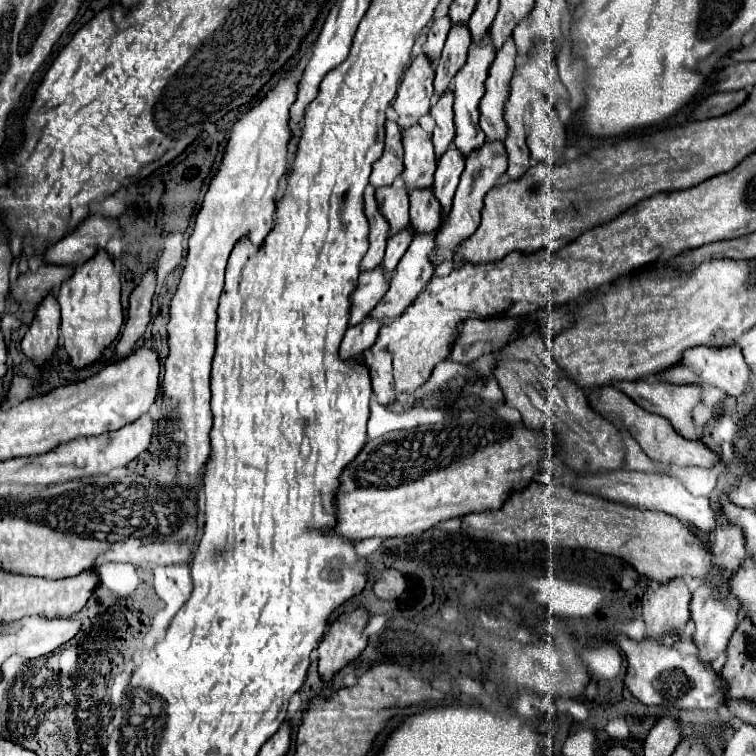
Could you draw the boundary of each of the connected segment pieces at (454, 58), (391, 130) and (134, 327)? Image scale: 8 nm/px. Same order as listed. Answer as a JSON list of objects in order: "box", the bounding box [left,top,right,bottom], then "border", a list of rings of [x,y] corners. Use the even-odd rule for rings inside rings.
[{"box":[434,23,472,95],"border":[[[454,23],[448,37],[446,37],[446,45],[444,45],[442,57],[436,67],[436,79],[434,79],[436,95],[442,95],[448,89],[452,77],[464,65],[468,43],[472,43],[472,35],[470,35],[468,25]]]},{"box":[370,121,404,187],"border":[[[386,121],[384,129],[386,129],[386,149],[380,161],[372,165],[370,175],[370,183],[374,187],[392,183],[404,171],[404,149],[400,141],[400,127],[396,121]]]},{"box":[114,267,158,359],"border":[[[150,267],[142,277],[136,289],[130,293],[128,299],[128,319],[122,327],[120,337],[114,341],[114,355],[118,359],[124,359],[126,355],[132,353],[134,343],[144,335],[148,323],[150,323],[150,309],[152,309],[152,299],[158,293],[158,283],[156,283],[156,269]]]}]

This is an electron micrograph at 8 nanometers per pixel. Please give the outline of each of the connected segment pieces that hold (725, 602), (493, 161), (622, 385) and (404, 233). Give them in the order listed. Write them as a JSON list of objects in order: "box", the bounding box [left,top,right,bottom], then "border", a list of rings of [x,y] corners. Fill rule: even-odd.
[{"box":[690,585,736,665],"border":[[[700,585],[694,591],[692,603],[690,603],[690,613],[692,613],[692,621],[696,623],[696,631],[694,631],[694,643],[698,647],[698,659],[704,665],[712,665],[712,661],[726,649],[728,639],[732,635],[732,631],[736,629],[736,599],[732,599],[732,595],[726,591],[726,587],[722,585],[720,589],[712,587],[712,585]]]},{"box":[436,139,508,265],"border":[[[500,139],[486,141],[482,147],[478,147],[476,151],[472,151],[468,155],[466,169],[462,171],[458,189],[454,193],[454,201],[452,201],[452,209],[450,209],[450,221],[440,229],[440,235],[438,235],[436,265],[440,265],[444,259],[452,259],[452,253],[462,243],[462,239],[466,239],[470,233],[476,231],[476,227],[480,225],[482,199],[498,183],[498,179],[506,173],[506,167],[508,167],[508,153],[506,153],[506,147]]]},{"box":[614,381,702,441],"border":[[[620,381],[614,387],[618,387],[620,391],[624,391],[636,405],[644,407],[650,413],[662,415],[664,419],[670,421],[670,425],[686,439],[696,439],[700,441],[700,437],[696,435],[696,423],[692,417],[692,411],[696,405],[702,403],[702,389],[698,385],[670,385],[670,383],[648,383],[648,381]]]},{"box":[382,225,416,273],"border":[[[406,225],[404,229],[400,229],[398,233],[394,233],[394,235],[388,239],[386,255],[384,255],[384,261],[382,261],[382,265],[384,265],[384,269],[386,269],[388,273],[394,271],[394,267],[398,265],[398,261],[400,261],[402,255],[406,253],[408,245],[412,243],[414,235],[416,235],[414,227],[412,227],[412,225]]]}]

